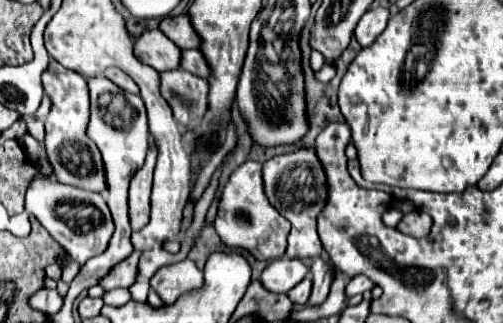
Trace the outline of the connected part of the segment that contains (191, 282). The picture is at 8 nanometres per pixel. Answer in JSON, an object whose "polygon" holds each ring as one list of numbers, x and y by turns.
{"polygon":[[186,258,184,262,176,262,160,268,152,276,150,286,158,292,164,304,174,304,182,294,202,288,204,274,202,270,198,270,198,266,190,258]]}

